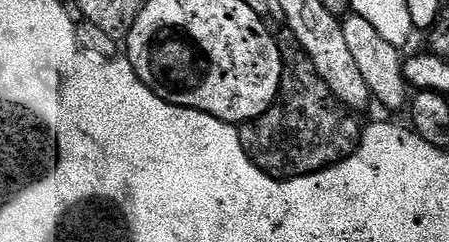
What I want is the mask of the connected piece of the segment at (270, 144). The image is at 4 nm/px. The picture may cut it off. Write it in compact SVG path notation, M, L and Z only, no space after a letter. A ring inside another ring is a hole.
M283 28L277 34L283 71L281 72L281 84L279 95L275 97L275 103L261 116L257 116L251 122L244 122L238 127L239 139L249 156L251 163L257 169L263 170L271 178L286 180L289 178L304 178L307 174L315 174L319 170L326 170L329 166L348 158L359 146L361 137L361 125L354 113L342 102L338 102L325 80L317 72L313 60L305 52L301 40L293 31Z

